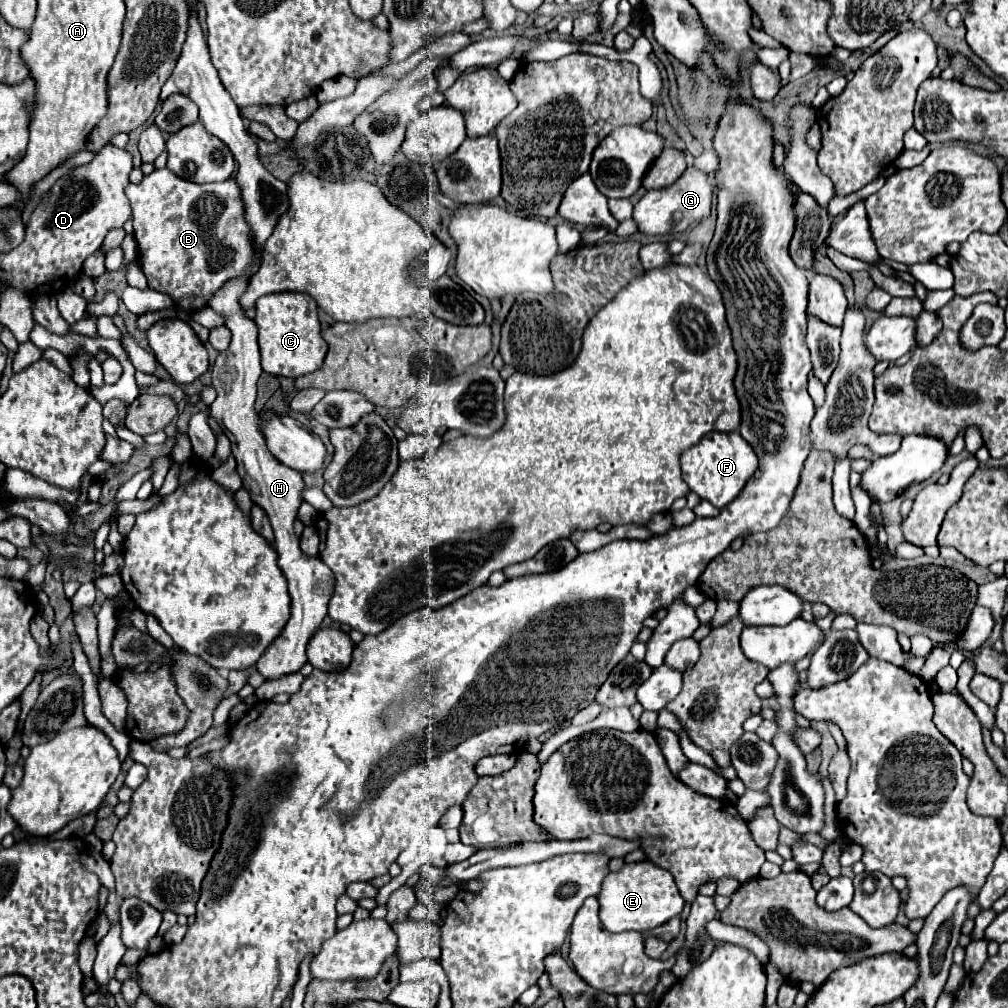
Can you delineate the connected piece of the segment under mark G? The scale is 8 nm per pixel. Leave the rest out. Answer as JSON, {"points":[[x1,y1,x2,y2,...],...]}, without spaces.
{"points":[[689,166,683,172,683,176,677,182,673,182,669,188,647,192,635,204,633,220,637,222,639,232,649,234,649,236,683,232,689,224,701,222,709,216,709,212,711,212,711,194,713,194,713,182,709,180,709,176]]}

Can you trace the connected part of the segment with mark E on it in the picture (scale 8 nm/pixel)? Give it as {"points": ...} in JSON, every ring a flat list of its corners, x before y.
{"points":[[649,860,623,864,621,870,609,872,603,880,603,888,597,898,601,904,599,918,609,932,653,930,653,928,669,922,671,918,679,916,685,906,685,900,681,898,671,872,663,870,661,866,657,866]]}

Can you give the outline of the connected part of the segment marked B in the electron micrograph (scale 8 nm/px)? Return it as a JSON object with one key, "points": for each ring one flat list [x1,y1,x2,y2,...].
{"points":[[163,168,153,170,143,178,141,184,129,184,125,192,133,208,133,228,139,246,139,260,143,262,143,272,149,280,149,288,173,296,177,308,185,310,187,314,197,312,209,302,211,292,221,288,233,276,249,272,255,248,249,242,249,226,243,218,241,194,233,178,217,184,195,184]]}

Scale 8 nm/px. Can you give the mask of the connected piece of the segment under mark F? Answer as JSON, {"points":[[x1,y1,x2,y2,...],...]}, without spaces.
{"points":[[711,432,705,434,699,444,691,446,681,454,681,470,683,480,687,482,691,492,701,498,707,498,717,508,725,508,739,496,739,492,745,488,745,484,757,470,757,456,739,432]]}

